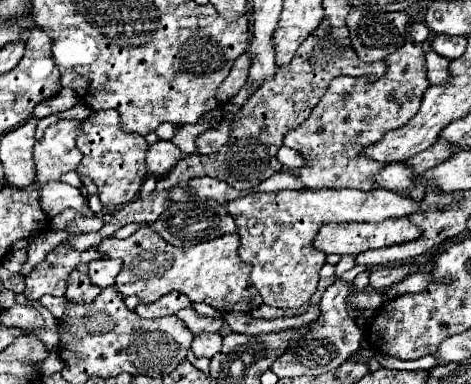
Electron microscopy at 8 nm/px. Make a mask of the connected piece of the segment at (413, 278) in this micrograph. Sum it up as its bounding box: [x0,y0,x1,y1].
[386,273,430,297]

